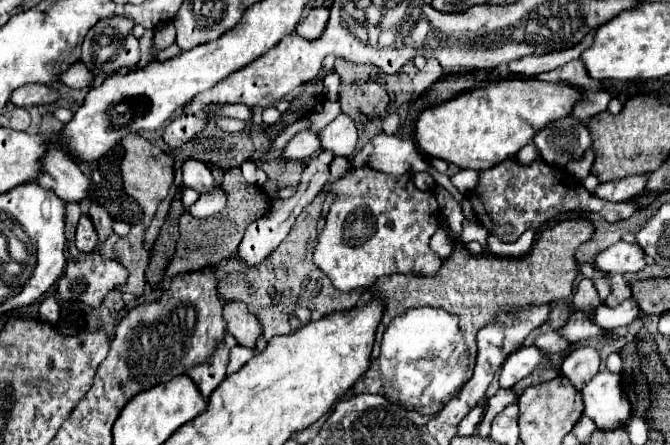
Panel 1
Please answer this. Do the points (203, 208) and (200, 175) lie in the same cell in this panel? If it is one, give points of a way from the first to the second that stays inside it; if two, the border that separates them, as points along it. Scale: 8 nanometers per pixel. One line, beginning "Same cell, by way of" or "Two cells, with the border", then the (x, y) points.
Two cells, with the border (200, 193), (208, 193), (210, 190), (212, 190), (212, 188), (215, 188), (217, 185)

